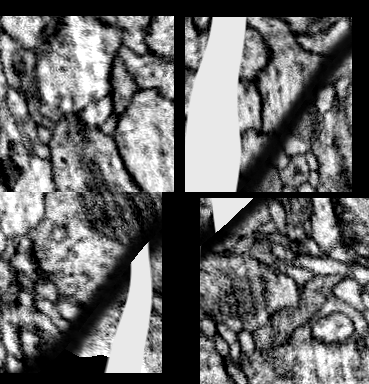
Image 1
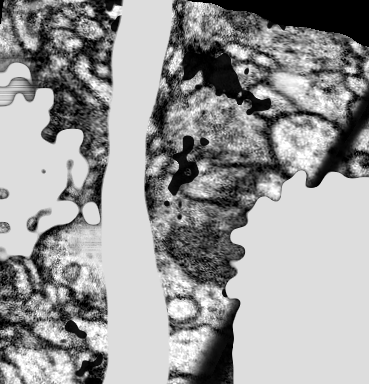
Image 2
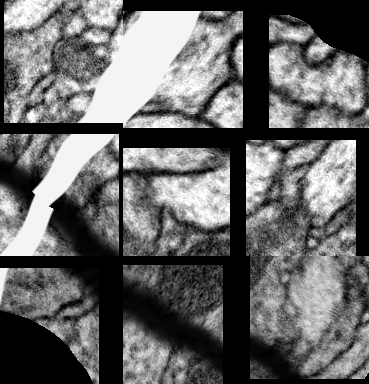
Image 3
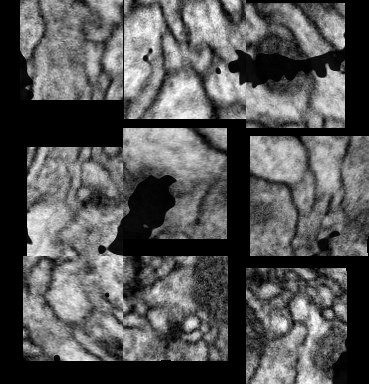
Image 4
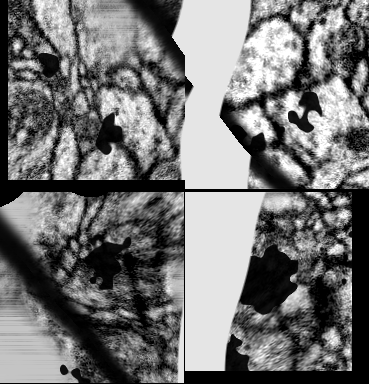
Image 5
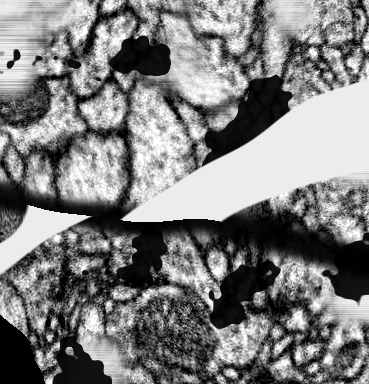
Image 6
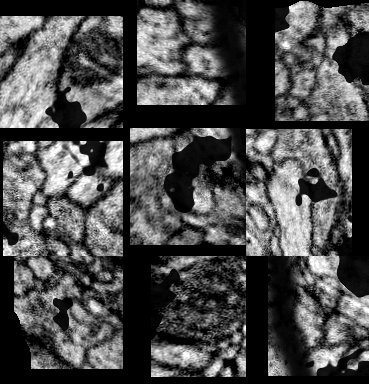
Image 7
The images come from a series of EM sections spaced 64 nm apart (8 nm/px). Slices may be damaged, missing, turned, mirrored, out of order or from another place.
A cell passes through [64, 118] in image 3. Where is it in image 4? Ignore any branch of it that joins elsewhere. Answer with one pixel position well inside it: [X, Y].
[308, 225]

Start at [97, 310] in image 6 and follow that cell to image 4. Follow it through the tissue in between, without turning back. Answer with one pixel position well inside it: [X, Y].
[321, 366]

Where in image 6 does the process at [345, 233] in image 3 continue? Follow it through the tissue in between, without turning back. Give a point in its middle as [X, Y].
[255, 70]

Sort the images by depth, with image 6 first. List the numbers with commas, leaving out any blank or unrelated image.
6, 4, 7, 2, 5, 1, 3

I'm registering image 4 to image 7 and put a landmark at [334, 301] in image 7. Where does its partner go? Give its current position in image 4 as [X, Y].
[27, 273]

